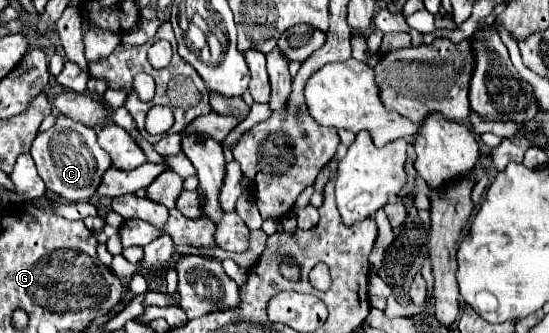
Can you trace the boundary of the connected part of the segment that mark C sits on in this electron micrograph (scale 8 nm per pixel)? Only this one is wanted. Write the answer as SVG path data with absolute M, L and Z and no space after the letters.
M63 115L57 117L55 127L35 137L31 157L47 191L71 203L89 201L95 195L103 173L111 167L111 157L105 155L105 151L99 147L95 131L81 127L81 123L73 123L73 119L65 119Z

